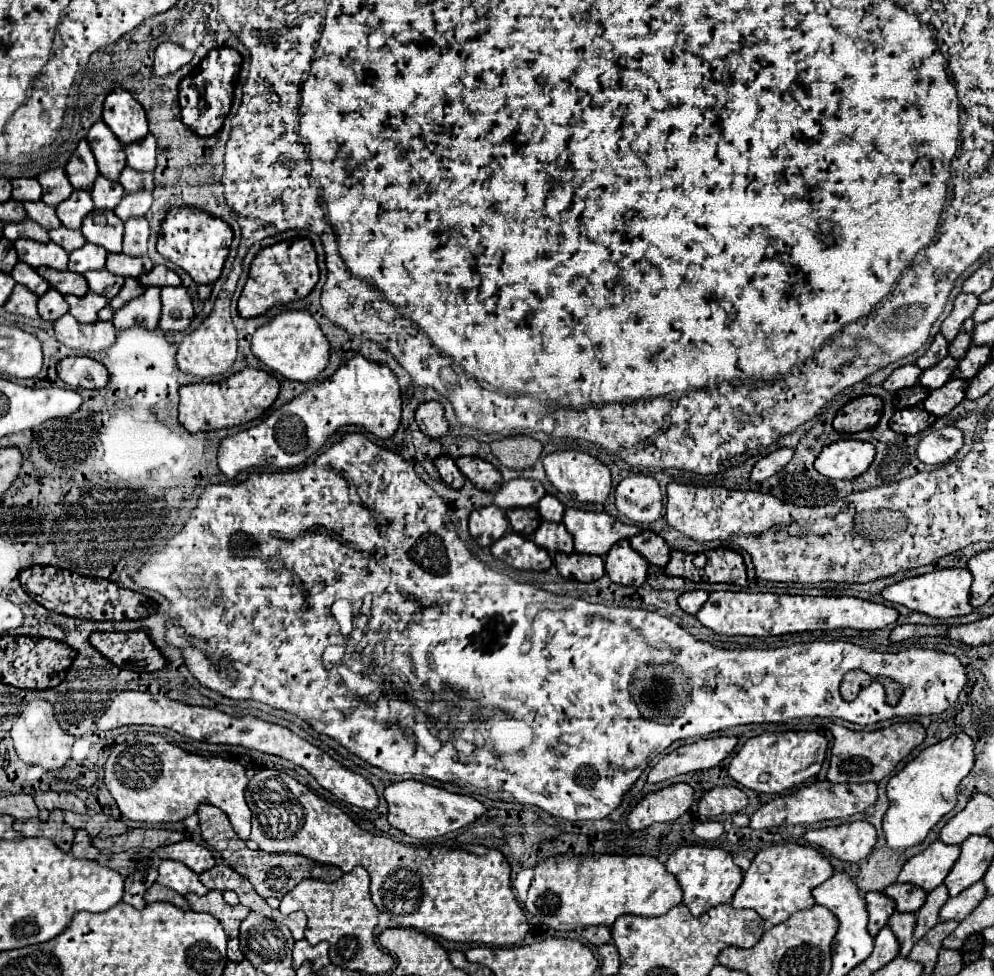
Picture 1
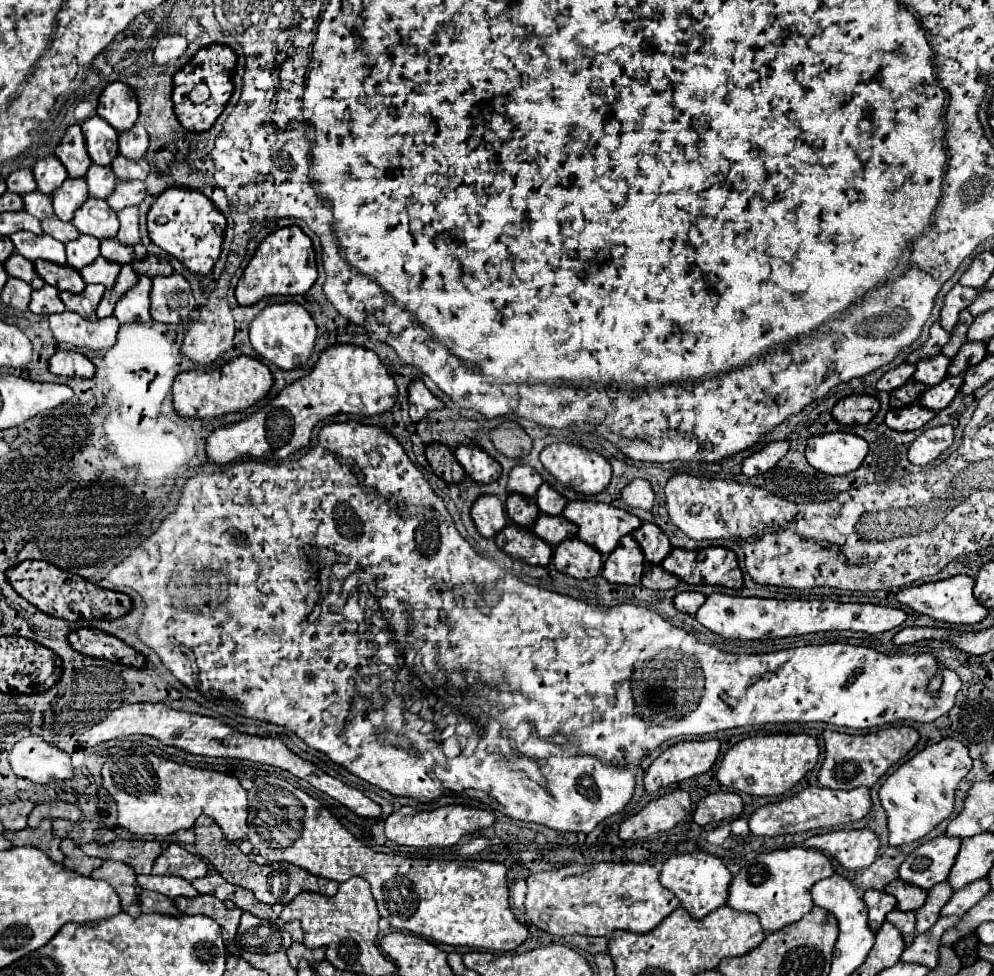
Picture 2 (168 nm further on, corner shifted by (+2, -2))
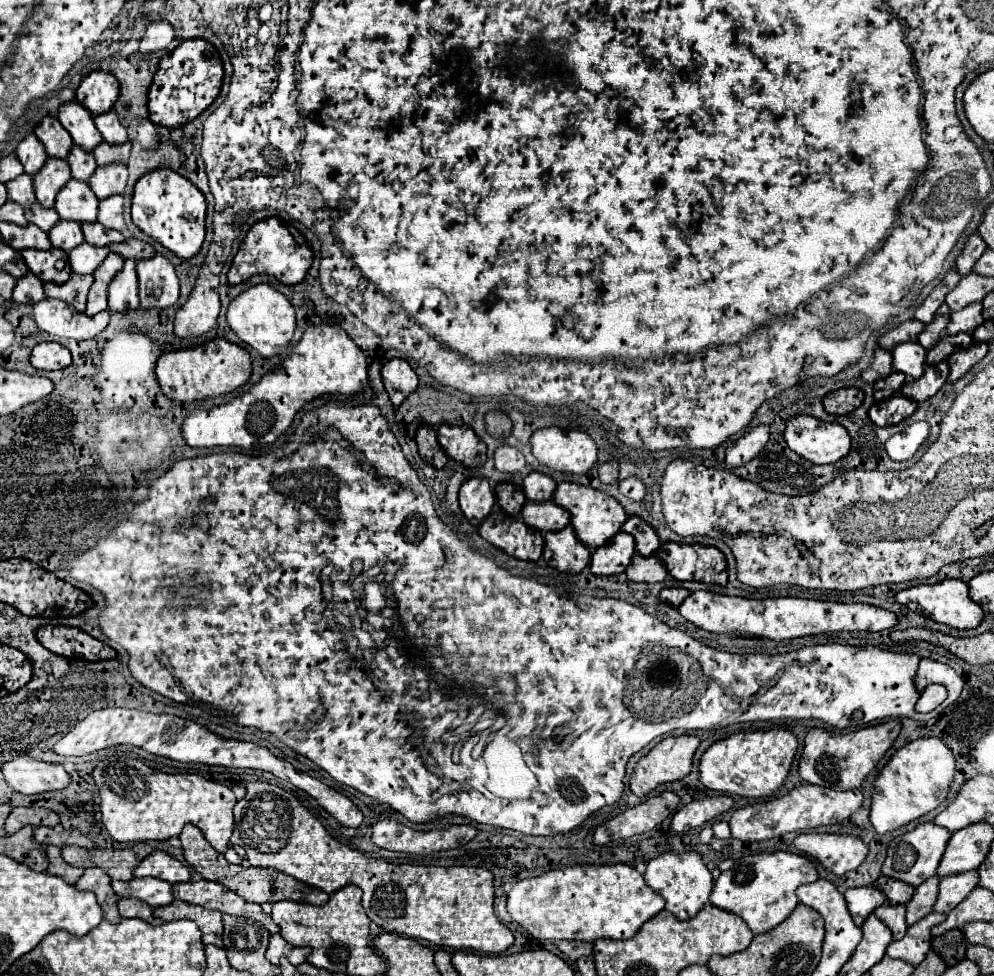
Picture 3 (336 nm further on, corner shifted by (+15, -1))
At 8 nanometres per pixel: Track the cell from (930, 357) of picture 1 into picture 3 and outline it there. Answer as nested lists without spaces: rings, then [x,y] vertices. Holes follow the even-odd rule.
[[[908,320],[908,322],[904,322],[902,326],[890,330],[888,334],[884,334],[884,336],[880,338],[880,346],[890,352],[890,350],[894,350],[894,346],[898,346],[898,344],[918,342],[920,330],[924,330],[924,324],[922,324],[922,322],[918,322],[918,320]]]

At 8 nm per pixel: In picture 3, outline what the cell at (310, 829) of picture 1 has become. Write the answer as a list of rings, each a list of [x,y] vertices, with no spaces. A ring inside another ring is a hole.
[[[248,782],[246,796],[234,806],[234,834],[232,844],[238,844],[246,850],[246,860],[252,866],[274,868],[296,880],[316,886],[328,894],[336,892],[346,884],[356,884],[362,888],[362,904],[372,922],[376,922],[386,932],[394,932],[408,938],[426,940],[440,948],[462,948],[476,950],[486,954],[500,954],[512,946],[512,932],[496,918],[494,914],[494,886],[492,872],[480,866],[414,866],[414,864],[390,864],[380,858],[366,856],[360,850],[354,850],[346,844],[334,840],[322,822],[312,816],[296,796],[288,790],[268,784],[268,782]]]

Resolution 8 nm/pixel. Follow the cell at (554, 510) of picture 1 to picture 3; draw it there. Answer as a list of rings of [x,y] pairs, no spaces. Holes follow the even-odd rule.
[[[528,472],[524,476],[524,482],[522,482],[522,488],[524,488],[524,494],[528,500],[532,502],[548,502],[552,500],[554,496],[554,490],[556,490],[556,482],[540,472]]]

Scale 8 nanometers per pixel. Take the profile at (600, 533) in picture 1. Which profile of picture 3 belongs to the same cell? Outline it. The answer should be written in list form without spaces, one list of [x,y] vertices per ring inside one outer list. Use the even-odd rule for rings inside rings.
[[[574,482],[558,484],[558,488],[554,492],[554,502],[570,512],[570,524],[572,524],[578,540],[584,546],[588,546],[590,550],[596,550],[604,542],[608,542],[616,532],[620,532],[622,524],[628,520],[624,508],[612,496],[598,492],[594,488],[588,488],[588,486],[578,486]]]

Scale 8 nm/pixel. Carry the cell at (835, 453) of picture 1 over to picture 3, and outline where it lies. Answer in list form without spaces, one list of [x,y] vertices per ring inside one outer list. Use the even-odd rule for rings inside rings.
[[[796,416],[788,420],[784,438],[790,450],[816,464],[838,462],[850,450],[850,436],[844,426],[826,424],[812,416]]]

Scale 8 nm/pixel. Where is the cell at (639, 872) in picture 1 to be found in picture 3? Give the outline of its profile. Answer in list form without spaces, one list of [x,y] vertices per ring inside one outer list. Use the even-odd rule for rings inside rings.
[[[628,864],[550,870],[544,876],[516,882],[508,894],[508,914],[538,940],[626,940],[662,910],[664,900]]]

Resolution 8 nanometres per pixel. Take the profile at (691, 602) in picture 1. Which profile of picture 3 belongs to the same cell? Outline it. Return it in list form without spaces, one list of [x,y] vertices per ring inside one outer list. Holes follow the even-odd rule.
[[[664,588],[660,592],[660,600],[678,608],[688,598],[688,594],[690,594],[690,590],[686,590],[686,588]]]

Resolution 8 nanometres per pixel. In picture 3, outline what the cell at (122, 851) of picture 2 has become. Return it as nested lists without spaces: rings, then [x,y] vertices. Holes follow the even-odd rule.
[[[62,846],[62,858],[80,868],[100,866],[112,880],[130,880],[134,868],[138,866],[138,854],[132,848],[124,850],[104,850],[104,848],[92,848],[84,850],[80,846]]]

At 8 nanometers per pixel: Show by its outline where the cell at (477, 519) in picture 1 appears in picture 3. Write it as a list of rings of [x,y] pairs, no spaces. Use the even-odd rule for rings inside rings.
[[[470,478],[460,488],[460,508],[472,526],[480,526],[496,504],[494,492],[484,478]]]

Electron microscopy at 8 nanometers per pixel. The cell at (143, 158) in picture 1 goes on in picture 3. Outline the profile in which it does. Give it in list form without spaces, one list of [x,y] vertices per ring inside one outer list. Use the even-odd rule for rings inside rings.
[[[114,110],[96,116],[94,124],[96,124],[96,128],[100,130],[100,134],[102,134],[102,138],[106,142],[110,142],[110,144],[124,144],[124,142],[128,142],[126,128],[120,124],[118,114]]]

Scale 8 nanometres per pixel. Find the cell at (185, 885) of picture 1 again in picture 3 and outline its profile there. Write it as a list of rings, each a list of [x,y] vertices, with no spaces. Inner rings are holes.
[[[132,878],[128,882],[114,880],[112,888],[120,898],[138,898],[150,906],[174,902],[172,886],[168,882],[162,882],[160,878]]]

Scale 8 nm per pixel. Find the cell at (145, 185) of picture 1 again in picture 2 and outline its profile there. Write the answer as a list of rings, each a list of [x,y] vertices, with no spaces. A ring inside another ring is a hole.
[[[117,155],[113,161],[111,161],[111,167],[113,167],[113,173],[119,181],[133,181],[133,179],[139,179],[139,181],[145,181],[147,175],[149,175],[149,165],[145,159],[139,159],[139,161],[131,161],[123,155]]]

